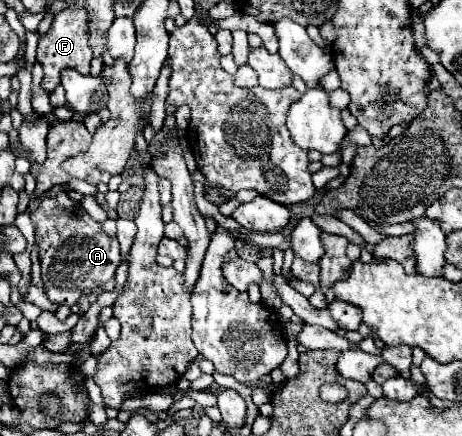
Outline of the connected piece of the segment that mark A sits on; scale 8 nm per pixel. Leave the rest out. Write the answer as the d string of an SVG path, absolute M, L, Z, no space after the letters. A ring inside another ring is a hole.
M64 191L44 199L39 209L31 211L31 219L35 223L35 243L41 253L45 293L53 303L71 307L77 303L85 289L97 289L115 275L115 269L119 267L121 261L119 241L117 237L107 235L103 231L103 225L93 221L89 215L72 215L78 210L78 203L70 199ZM39 209L58 211L41 213ZM62 212L71 215L52 215Z

